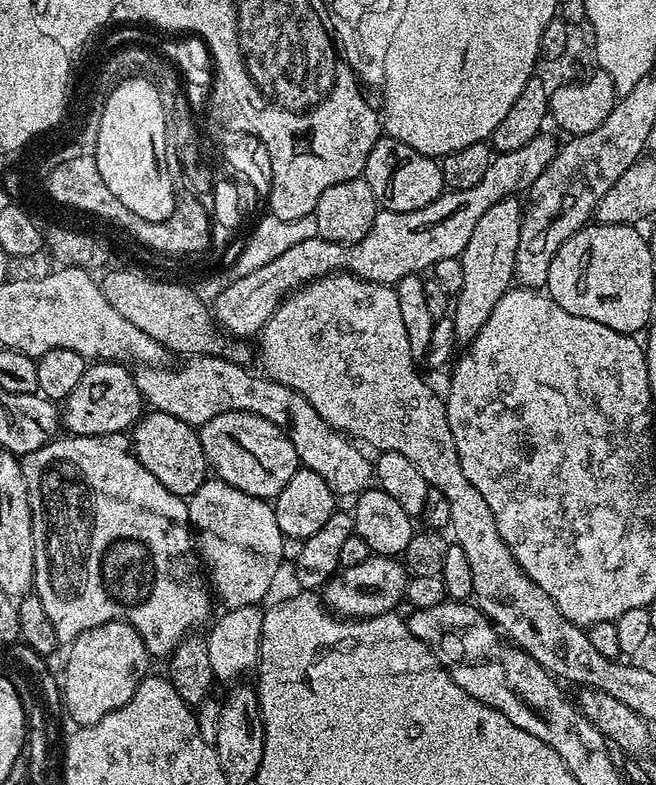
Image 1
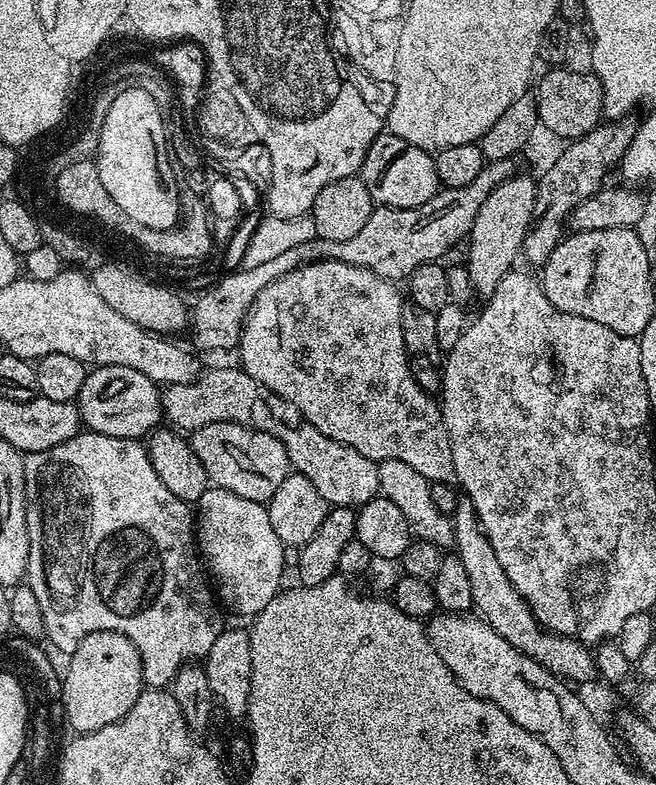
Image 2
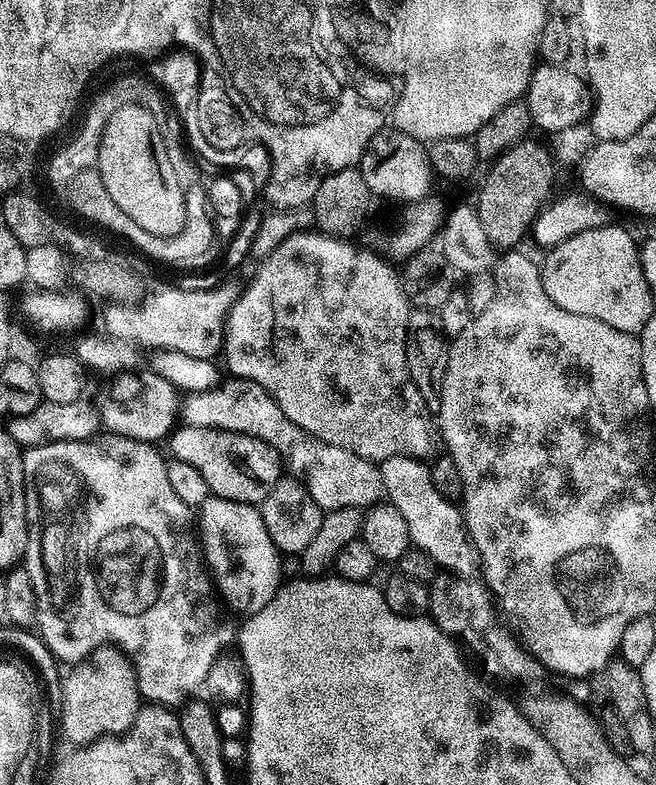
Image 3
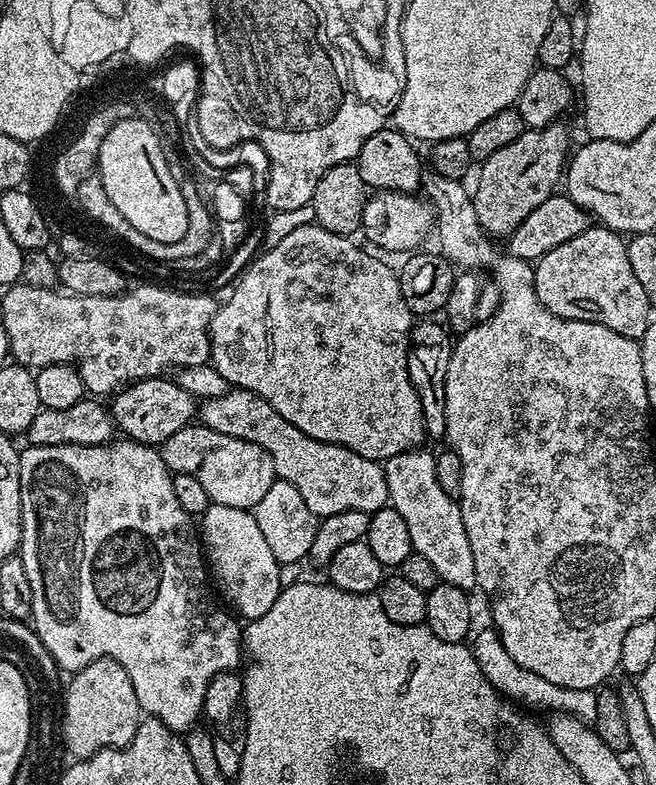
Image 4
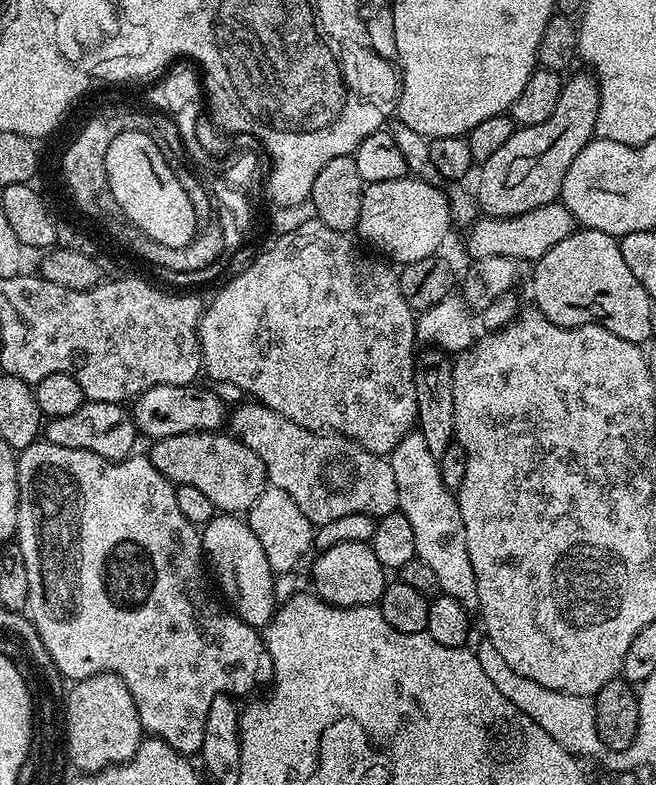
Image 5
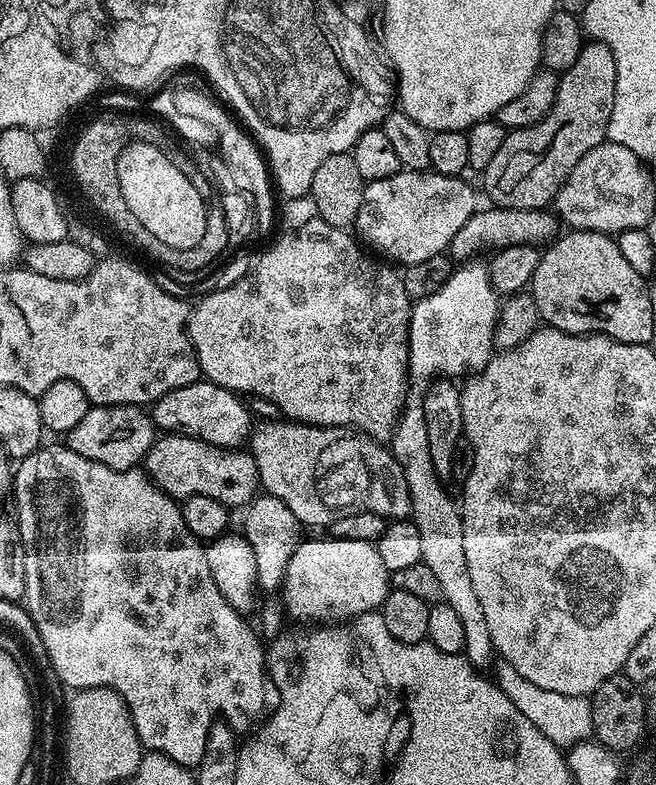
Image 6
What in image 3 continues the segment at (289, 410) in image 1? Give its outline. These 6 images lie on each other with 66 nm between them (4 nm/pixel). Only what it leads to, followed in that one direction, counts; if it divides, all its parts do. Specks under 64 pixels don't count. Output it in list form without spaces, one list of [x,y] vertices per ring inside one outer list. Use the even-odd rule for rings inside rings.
[[[228,378],[223,384],[224,381],[207,392],[187,393],[178,409],[179,419],[190,426],[237,432],[266,442],[278,453],[287,471],[288,468],[292,471],[289,473],[304,485],[310,498],[314,498],[316,505],[325,512],[343,508],[367,510],[373,504],[381,503],[384,487],[380,469],[373,461],[358,458],[358,454],[350,454],[350,450],[330,446],[294,426],[294,422],[282,414],[282,406],[278,406],[262,386],[239,378]]]

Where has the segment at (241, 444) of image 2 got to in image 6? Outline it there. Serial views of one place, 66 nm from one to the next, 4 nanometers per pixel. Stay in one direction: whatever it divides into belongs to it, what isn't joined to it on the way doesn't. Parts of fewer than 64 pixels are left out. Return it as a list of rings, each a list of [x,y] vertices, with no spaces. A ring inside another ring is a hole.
[[[161,435],[152,441],[142,468],[167,496],[180,502],[188,496],[205,496],[235,510],[251,504],[260,488],[258,466],[251,451],[219,448],[199,436]]]

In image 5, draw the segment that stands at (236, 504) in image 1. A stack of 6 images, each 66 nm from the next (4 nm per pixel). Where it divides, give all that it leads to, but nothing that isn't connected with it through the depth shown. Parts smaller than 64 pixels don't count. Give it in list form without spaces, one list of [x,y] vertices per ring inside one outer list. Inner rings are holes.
[[[217,514],[213,516],[209,524],[202,528],[202,547],[207,563],[216,567],[214,580],[220,583],[219,595],[226,601],[227,607],[236,613],[242,622],[246,622],[251,628],[263,630],[267,628],[276,613],[278,605],[274,596],[274,573],[270,562],[266,558],[266,550],[262,550],[262,542],[258,542],[258,534],[250,530],[247,519],[236,514]]]

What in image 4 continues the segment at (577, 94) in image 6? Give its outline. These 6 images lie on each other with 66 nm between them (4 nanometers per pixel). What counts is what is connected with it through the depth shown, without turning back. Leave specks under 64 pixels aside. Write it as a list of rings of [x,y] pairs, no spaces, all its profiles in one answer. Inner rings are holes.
[[[557,122],[544,128],[525,130],[510,142],[510,146],[502,146],[498,154],[490,154],[490,158],[479,165],[480,177],[472,198],[478,222],[489,237],[510,237],[516,227],[526,221],[528,214],[557,191],[556,183],[559,180],[561,183],[565,175],[566,153],[569,151],[568,132],[562,125]]]

